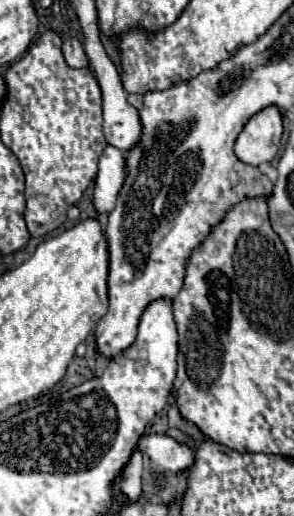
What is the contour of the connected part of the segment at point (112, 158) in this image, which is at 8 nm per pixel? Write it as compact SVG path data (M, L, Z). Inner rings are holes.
M108 145L100 157L96 185L94 185L92 203L98 215L110 213L114 209L122 183L124 183L124 153Z

